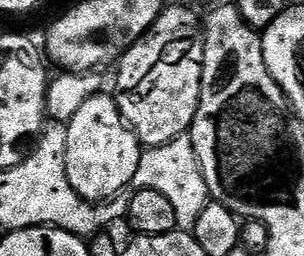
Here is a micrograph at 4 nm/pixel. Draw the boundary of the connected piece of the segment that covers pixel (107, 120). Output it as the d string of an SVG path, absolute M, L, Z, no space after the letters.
M101 92L86 100L86 104L82 104L78 113L67 122L67 127L66 176L78 196L88 202L101 203L131 187L142 147L136 133L128 129L111 93Z

